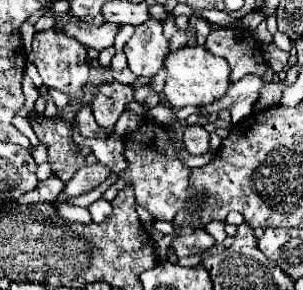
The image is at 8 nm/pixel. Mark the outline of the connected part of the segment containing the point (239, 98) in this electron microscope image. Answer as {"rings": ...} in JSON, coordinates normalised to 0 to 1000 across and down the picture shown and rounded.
{"rings":[[[818,255],[818,269],[766,283],[746,331],[726,338],[706,359],[686,359],[660,379],[660,393],[726,386],[733,372],[759,372],[772,428],[799,421],[812,400],[832,393],[832,366],[851,345],[851,310],[871,297],[865,269],[845,269],[845,255]]]}

